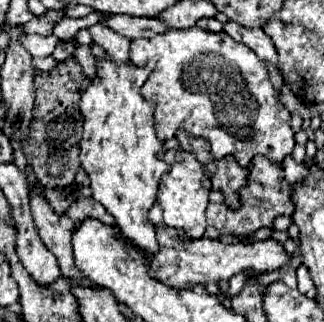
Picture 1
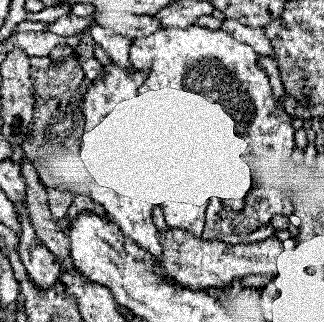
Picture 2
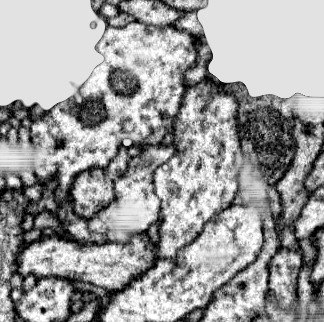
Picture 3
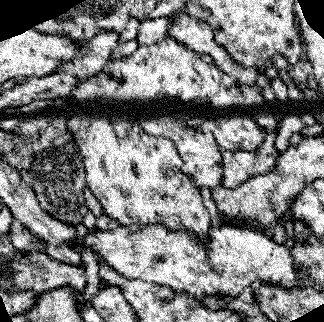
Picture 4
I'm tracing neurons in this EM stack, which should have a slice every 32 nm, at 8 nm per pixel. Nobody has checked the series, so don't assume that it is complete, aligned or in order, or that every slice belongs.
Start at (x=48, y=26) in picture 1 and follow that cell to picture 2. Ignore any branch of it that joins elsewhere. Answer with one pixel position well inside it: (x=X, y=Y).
(x=25, y=27)

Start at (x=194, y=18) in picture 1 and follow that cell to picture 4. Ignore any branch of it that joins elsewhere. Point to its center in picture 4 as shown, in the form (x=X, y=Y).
(x=93, y=56)

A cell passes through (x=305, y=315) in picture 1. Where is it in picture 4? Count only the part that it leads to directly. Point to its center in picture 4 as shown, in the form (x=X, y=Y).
(x=322, y=205)

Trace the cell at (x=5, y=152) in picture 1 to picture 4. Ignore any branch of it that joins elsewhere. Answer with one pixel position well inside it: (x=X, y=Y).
(x=0, y=218)

